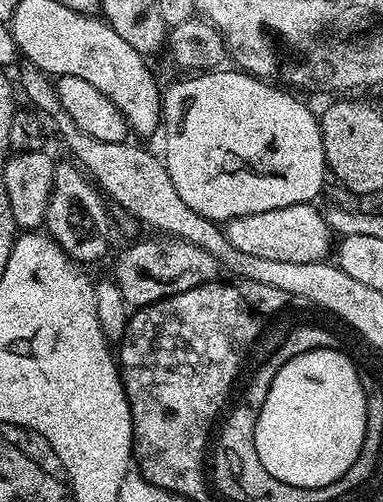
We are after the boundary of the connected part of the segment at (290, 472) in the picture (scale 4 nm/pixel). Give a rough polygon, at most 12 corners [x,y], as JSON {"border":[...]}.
{"border":[[333,347],[279,367],[255,417],[273,478],[327,486],[366,430],[360,369]]}

